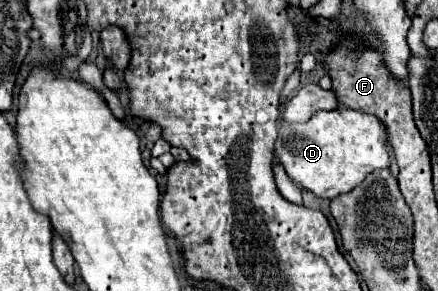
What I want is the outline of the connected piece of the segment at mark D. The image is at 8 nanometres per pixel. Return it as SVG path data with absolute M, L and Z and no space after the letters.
M340 105L334 111L320 111L306 123L292 123L292 125L282 123L278 131L274 155L282 161L288 177L294 183L300 183L302 187L324 199L334 199L340 193L352 191L356 185L364 181L368 173L376 169L390 169L392 163L388 153L388 133L384 129L384 123L380 123L378 117L354 109L346 109L344 105Z

